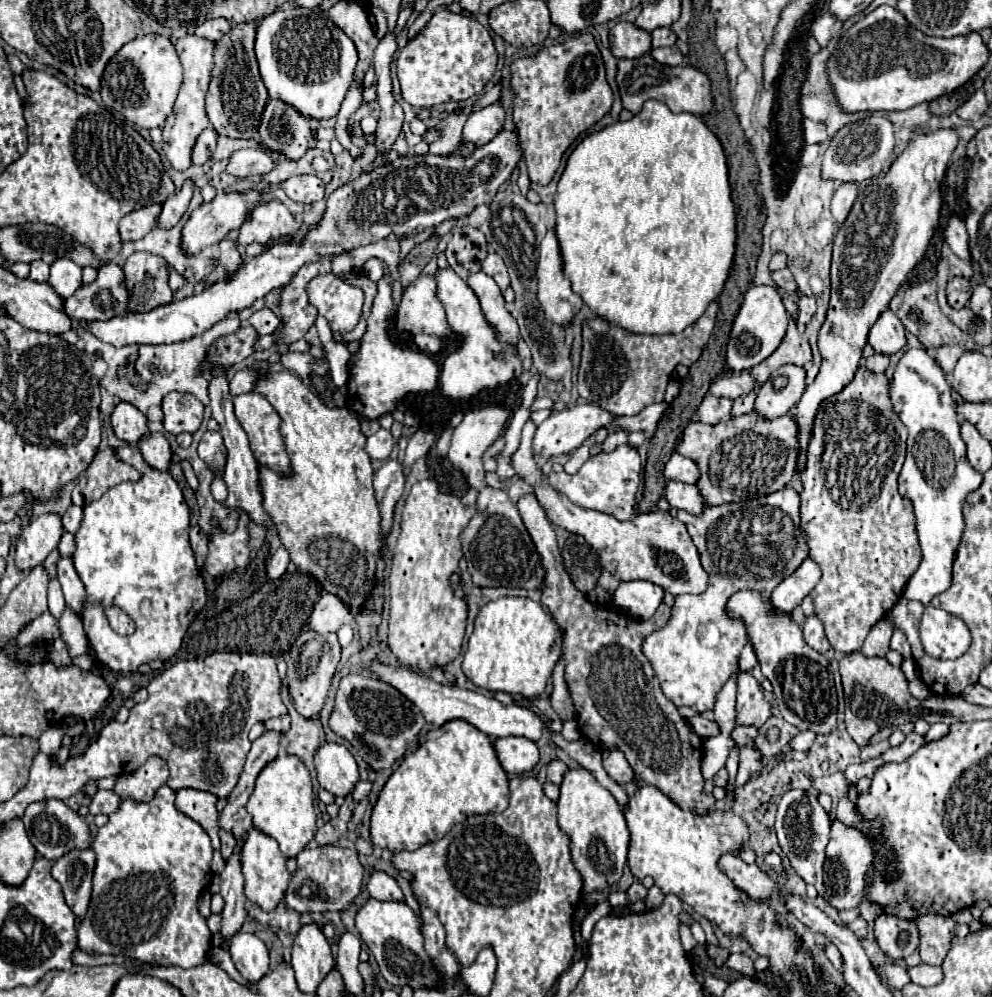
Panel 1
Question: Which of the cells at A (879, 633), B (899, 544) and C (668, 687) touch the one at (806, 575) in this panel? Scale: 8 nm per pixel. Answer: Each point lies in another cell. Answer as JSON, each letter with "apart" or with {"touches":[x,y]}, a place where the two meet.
{"A":"apart","B":{"touches":[820,571]},"C":{"touches":[788,576]}}

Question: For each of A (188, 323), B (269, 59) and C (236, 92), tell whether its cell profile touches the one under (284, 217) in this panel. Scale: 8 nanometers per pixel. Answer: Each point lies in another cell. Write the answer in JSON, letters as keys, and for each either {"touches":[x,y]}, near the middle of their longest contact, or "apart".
{"A":{"touches":[302,238]},"B":"apart","C":"apart"}

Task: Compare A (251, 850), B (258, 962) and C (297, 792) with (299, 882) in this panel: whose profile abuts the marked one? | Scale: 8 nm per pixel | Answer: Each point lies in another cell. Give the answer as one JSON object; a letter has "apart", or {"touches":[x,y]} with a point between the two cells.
{"A":{"touches":[286,888]},"B":"apart","C":{"touches":[302,848]}}

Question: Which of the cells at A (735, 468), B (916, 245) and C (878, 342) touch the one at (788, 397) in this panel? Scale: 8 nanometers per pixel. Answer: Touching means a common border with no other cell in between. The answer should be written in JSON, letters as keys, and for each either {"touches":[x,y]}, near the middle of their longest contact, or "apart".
{"A":{"touches":[770,418]},"B":{"touches":[799,399]},"C":"apart"}

